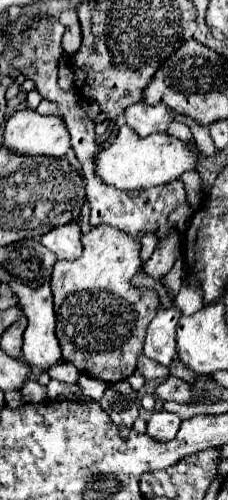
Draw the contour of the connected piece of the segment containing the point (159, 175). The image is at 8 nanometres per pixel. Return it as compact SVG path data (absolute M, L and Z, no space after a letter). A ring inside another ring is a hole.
M122 126L114 144L96 154L96 176L118 190L134 188L152 188L180 178L180 174L192 170L200 160L198 152L192 152L182 140L170 134L150 134L140 138L132 128ZM140 184L140 186L138 186Z

